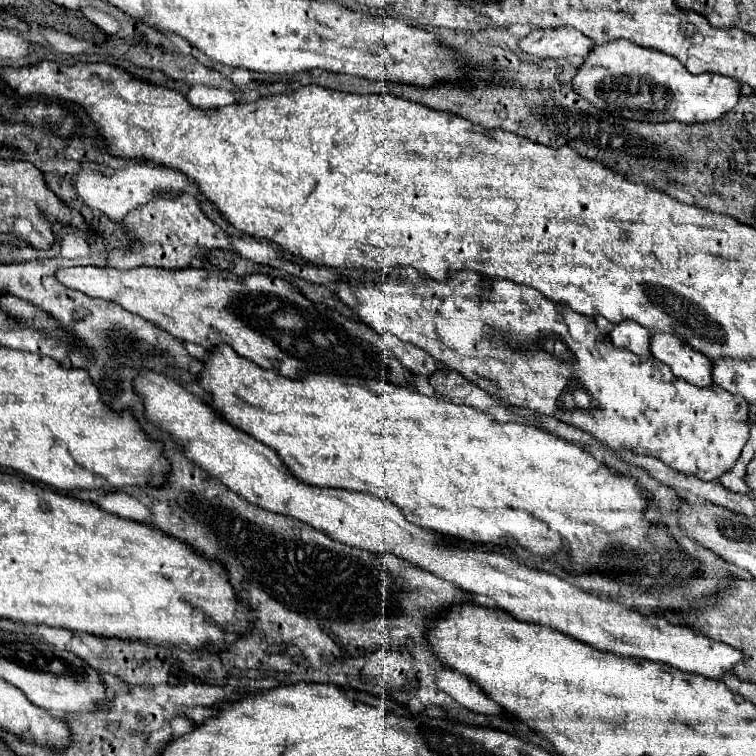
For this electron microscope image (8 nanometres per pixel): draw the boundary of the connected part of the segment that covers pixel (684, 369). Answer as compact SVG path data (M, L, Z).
M664 332L652 334L650 354L660 362L666 362L666 366L670 366L674 374L678 374L678 378L686 378L686 382L694 382L694 386L712 384L710 360L674 334L664 334Z

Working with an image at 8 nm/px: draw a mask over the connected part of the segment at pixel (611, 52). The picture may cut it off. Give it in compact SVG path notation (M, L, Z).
M618 40L594 46L578 68L572 90L598 110L638 122L714 122L730 112L740 94L740 84L720 74L690 74L682 62L668 54L658 54L632 42Z

